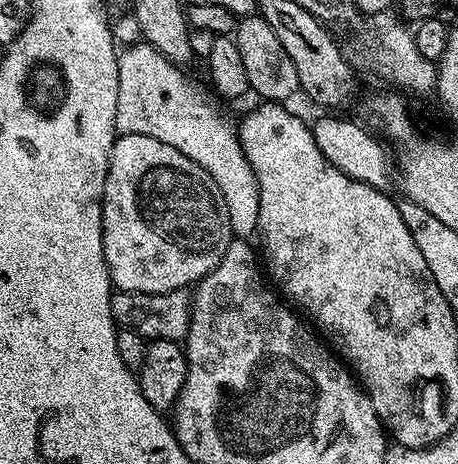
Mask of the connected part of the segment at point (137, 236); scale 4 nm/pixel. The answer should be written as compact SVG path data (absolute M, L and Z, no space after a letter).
M153 136L116 137L103 193L103 251L116 291L164 294L197 284L225 256L225 248L232 240L225 196L221 196L221 188L205 168L193 164L189 156L181 156L177 148L153 140Z

